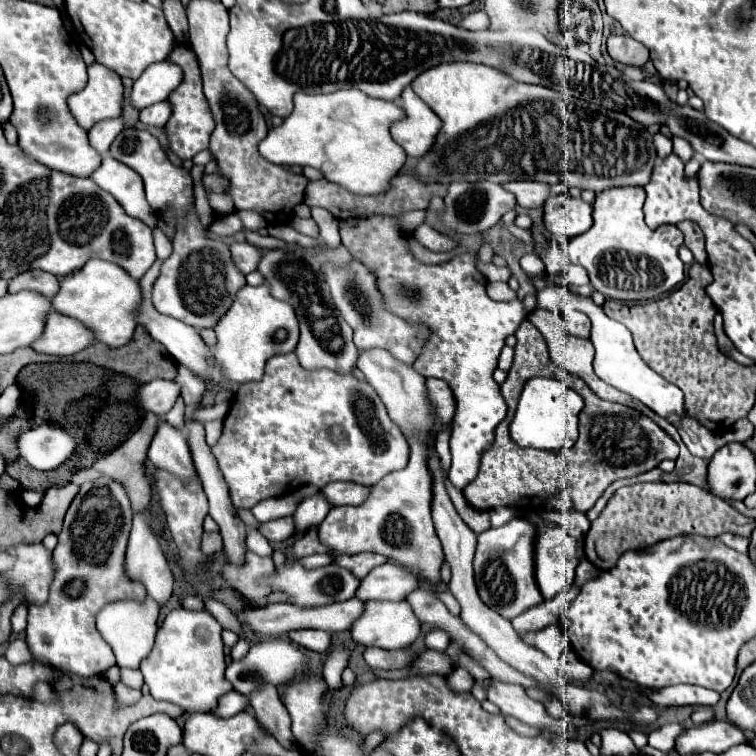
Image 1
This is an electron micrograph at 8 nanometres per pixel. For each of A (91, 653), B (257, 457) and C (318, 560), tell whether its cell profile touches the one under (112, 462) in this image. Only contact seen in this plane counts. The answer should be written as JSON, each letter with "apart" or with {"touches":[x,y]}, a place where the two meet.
{"A":{"touches":[124,489]},"B":"apart","C":"apart"}

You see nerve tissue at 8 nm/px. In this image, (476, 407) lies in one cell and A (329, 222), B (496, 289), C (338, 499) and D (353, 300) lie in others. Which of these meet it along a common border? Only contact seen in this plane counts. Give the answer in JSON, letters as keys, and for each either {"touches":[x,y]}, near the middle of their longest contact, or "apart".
{"A":{"touches":[339,237]},"B":{"touches":[495,299]},"C":"apart","D":{"touches":[391,311]}}

